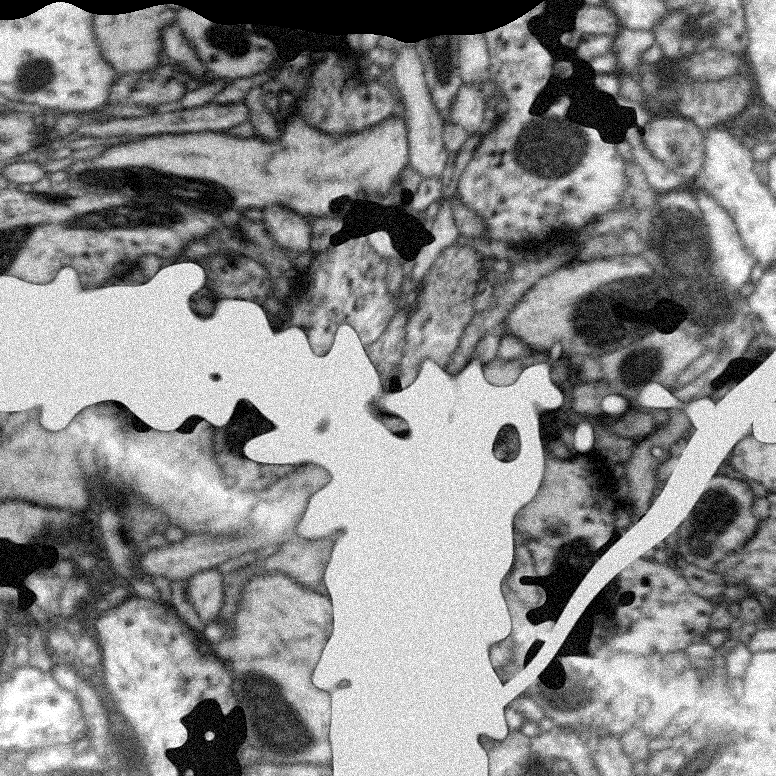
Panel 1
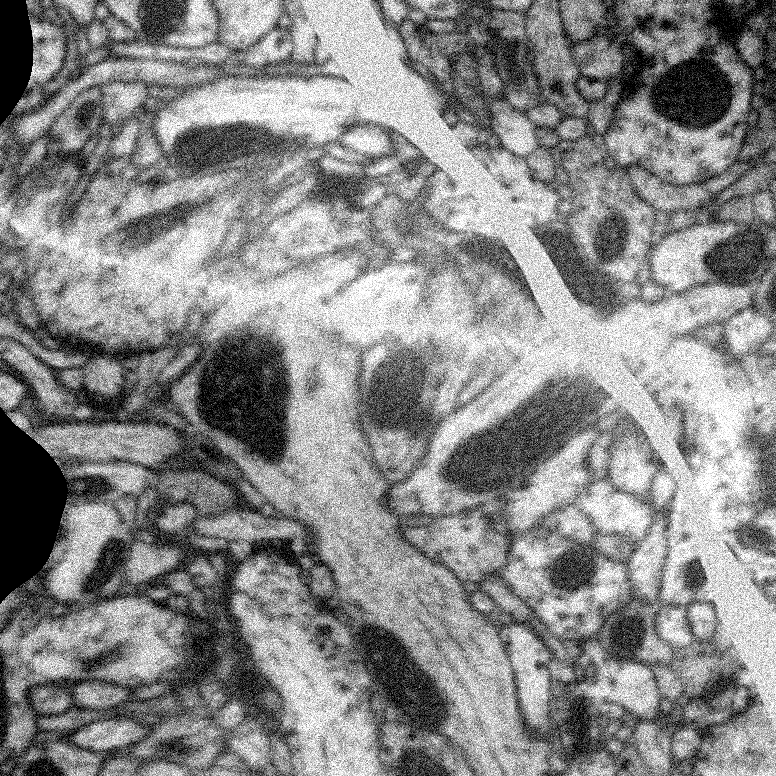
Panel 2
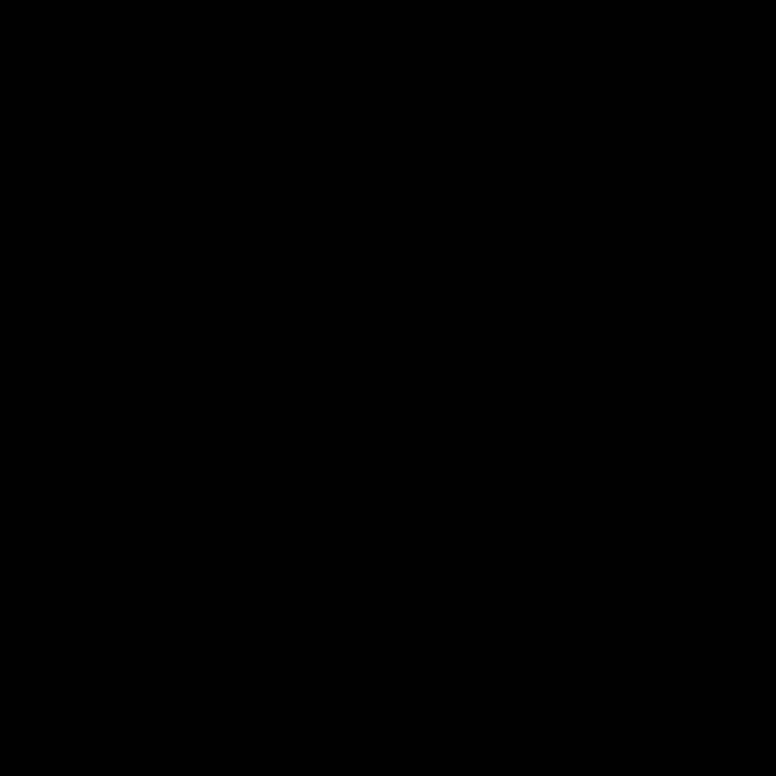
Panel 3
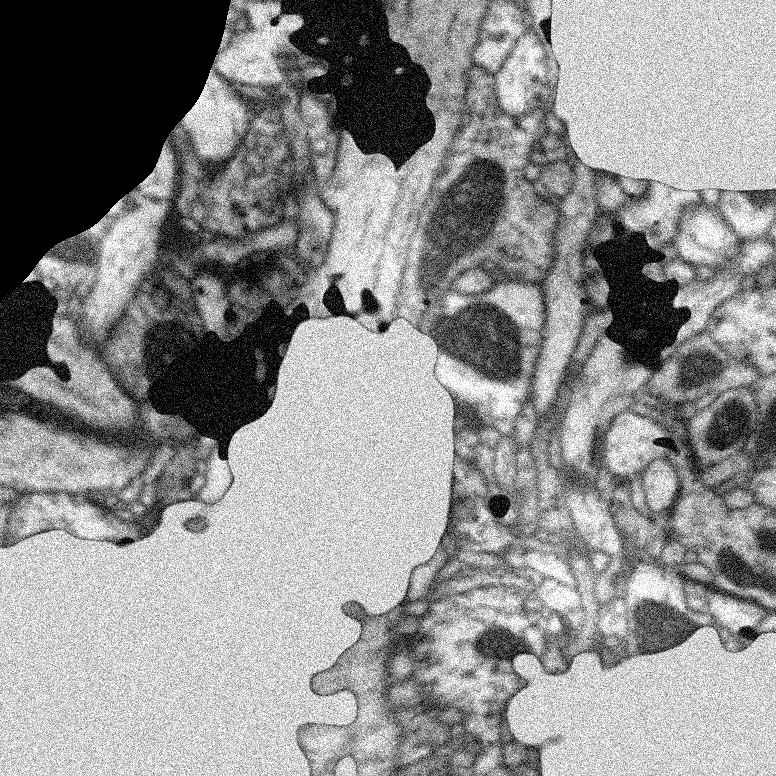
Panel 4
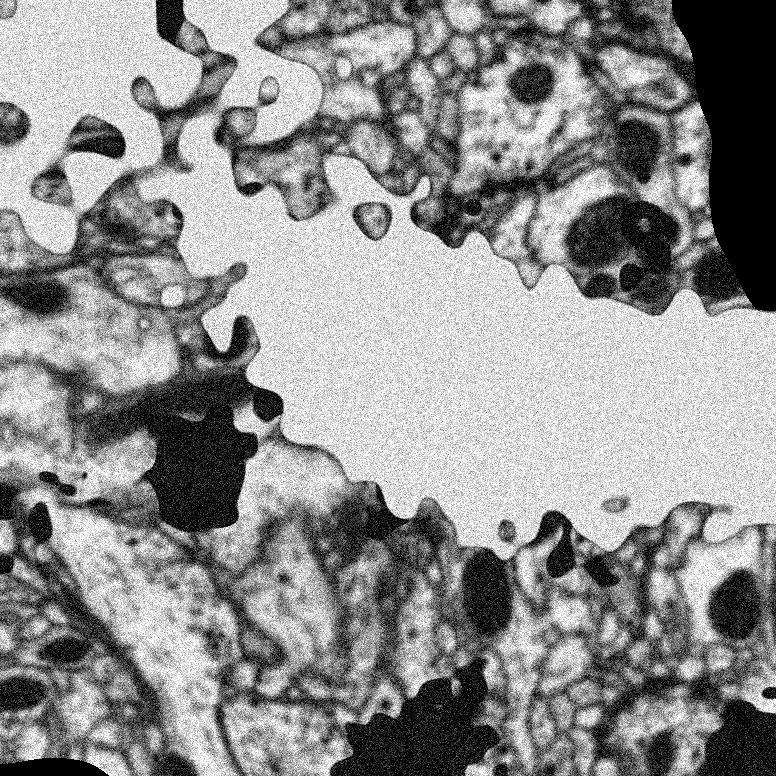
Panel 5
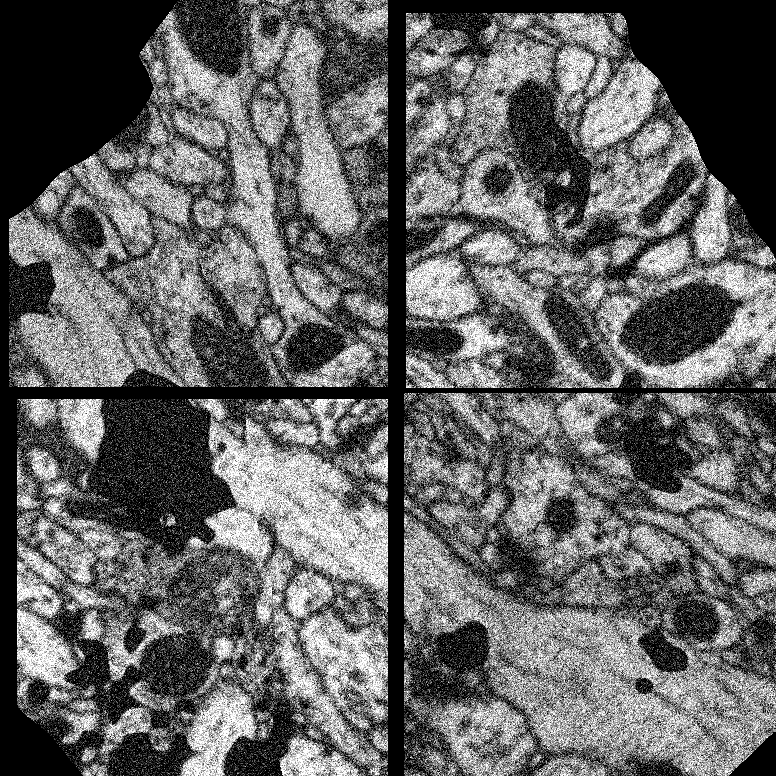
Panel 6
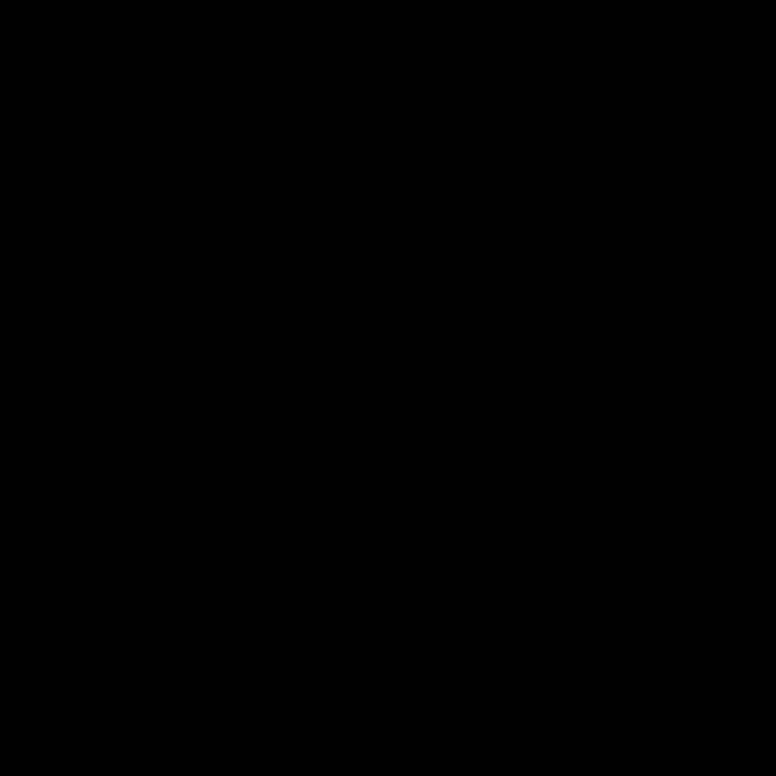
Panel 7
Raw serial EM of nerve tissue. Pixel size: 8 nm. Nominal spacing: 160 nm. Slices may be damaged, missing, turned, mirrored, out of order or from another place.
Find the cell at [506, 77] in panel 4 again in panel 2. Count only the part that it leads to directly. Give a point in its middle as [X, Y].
[371, 141]

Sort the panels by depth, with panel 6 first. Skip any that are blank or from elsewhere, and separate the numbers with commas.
6, 4, 2, 1, 5

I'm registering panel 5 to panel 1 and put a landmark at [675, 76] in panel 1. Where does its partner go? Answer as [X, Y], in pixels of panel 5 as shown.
[659, 5]

